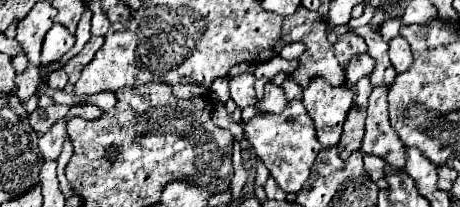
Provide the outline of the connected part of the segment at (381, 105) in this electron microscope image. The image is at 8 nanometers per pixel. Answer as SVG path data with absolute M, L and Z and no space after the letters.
M376 86L368 100L368 116L366 116L366 134L362 150L366 154L374 154L384 158L392 170L402 170L406 164L406 146L396 136L388 122L388 88Z

